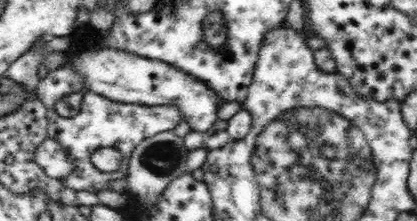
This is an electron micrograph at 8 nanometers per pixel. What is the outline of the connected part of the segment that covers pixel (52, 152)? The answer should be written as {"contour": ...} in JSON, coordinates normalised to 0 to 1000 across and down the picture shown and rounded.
{"contour":[[[122,624],[91,656],[84,719],[118,801],[141,819],[170,792],[177,769],[177,738],[165,697],[139,638]]]}

